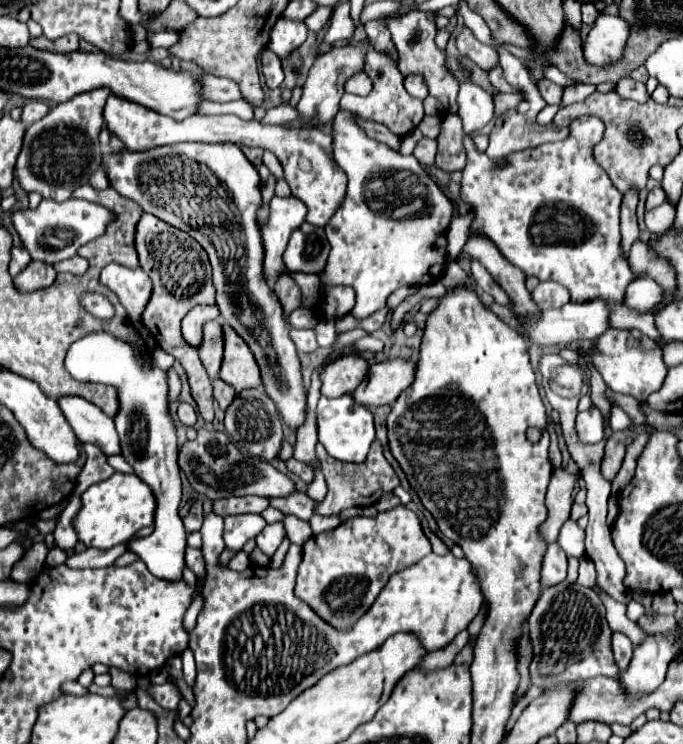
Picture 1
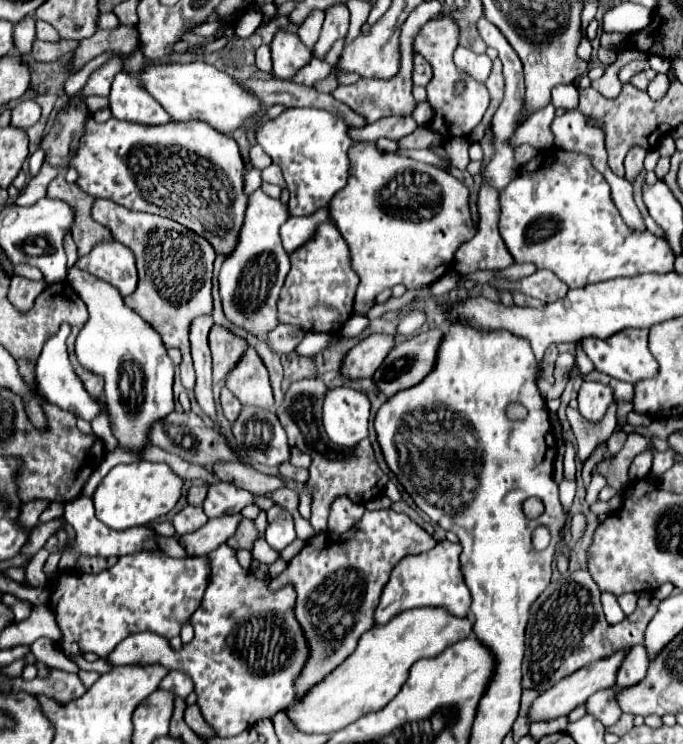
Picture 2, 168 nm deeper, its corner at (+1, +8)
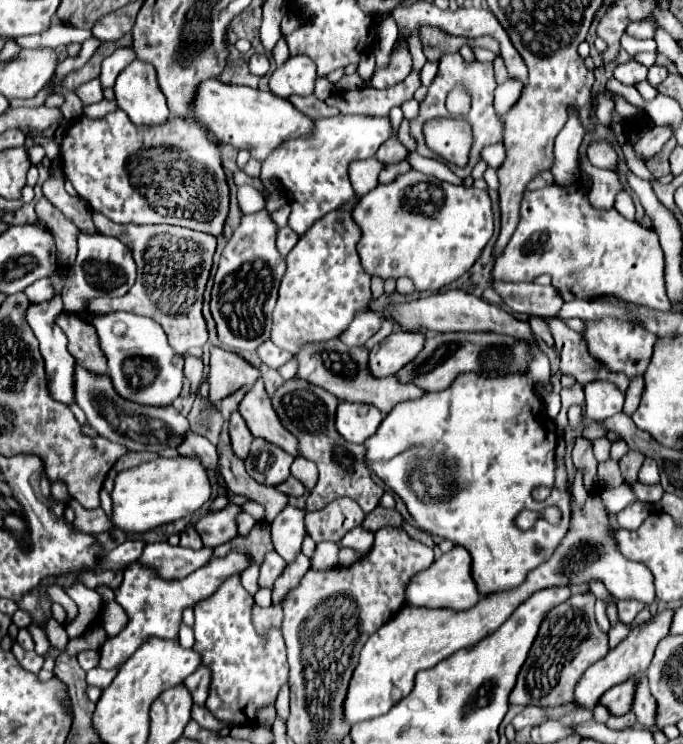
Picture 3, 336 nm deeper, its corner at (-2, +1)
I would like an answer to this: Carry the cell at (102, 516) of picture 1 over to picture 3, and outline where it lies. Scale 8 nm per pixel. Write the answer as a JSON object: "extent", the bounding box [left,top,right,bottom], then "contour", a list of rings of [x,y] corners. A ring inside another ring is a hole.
{"extent":[112,458,210,534],"contour":[[[156,458],[152,462],[128,468],[116,476],[112,490],[112,522],[120,530],[140,534],[150,528],[194,514],[210,500],[210,496],[210,476],[198,458]]]}

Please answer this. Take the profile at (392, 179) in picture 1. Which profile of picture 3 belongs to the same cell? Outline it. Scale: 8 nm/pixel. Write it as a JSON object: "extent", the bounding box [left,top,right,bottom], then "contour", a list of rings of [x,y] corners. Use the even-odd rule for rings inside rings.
{"extent":[352,170,494,292],"contour":[[[416,170],[370,190],[352,216],[362,228],[358,254],[364,270],[384,280],[408,276],[420,292],[442,290],[466,274],[494,234],[492,202],[484,190],[454,186]]]}

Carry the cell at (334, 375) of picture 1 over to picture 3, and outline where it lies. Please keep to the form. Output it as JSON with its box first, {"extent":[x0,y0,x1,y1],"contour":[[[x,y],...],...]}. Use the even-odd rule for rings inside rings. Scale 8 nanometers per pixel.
{"extent":[370,332,426,376],"contour":[[[392,332],[380,346],[374,346],[370,352],[370,370],[374,376],[396,374],[410,358],[418,356],[426,336],[422,332]]]}

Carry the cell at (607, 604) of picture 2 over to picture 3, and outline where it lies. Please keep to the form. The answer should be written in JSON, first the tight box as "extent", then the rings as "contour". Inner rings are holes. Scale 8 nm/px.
{"extent":[608,622,630,648],"contour":[[[622,622],[618,626],[614,626],[614,628],[610,628],[610,632],[608,632],[608,636],[610,636],[610,648],[616,648],[616,644],[620,644],[628,636],[628,632],[630,632],[630,626],[626,626]]]}

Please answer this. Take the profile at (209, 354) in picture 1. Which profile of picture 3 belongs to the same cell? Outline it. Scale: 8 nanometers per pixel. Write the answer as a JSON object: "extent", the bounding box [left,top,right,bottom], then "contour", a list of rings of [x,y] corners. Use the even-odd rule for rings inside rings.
{"extent":[208,348,260,402],"contour":[[[210,348],[210,374],[208,374],[208,398],[210,402],[220,402],[226,396],[234,394],[242,386],[252,386],[260,378],[260,372],[250,366],[240,356],[222,350]]]}

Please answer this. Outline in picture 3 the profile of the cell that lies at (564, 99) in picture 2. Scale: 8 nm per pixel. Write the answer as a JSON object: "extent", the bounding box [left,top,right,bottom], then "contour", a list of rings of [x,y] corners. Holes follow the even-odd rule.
{"extent":[552,110,584,186],"contour":[[[570,110],[570,120],[558,134],[556,146],[554,146],[556,162],[552,166],[552,174],[560,186],[570,186],[576,180],[580,180],[578,148],[582,144],[582,138],[584,138],[584,128],[582,128],[578,116],[574,114],[574,110]]]}

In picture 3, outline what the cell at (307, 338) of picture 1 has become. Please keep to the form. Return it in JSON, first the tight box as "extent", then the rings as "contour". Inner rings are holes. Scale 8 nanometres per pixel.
{"extent":[256,340,292,368],"contour":[[[272,340],[262,344],[256,352],[258,352],[258,358],[262,360],[262,364],[266,364],[268,368],[280,368],[284,362],[288,362],[292,358],[292,354],[286,354],[286,350],[274,346]]]}

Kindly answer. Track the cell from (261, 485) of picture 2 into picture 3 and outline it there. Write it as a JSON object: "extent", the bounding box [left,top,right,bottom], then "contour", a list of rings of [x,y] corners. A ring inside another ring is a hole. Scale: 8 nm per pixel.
{"extent":[176,434,218,468],"contour":[[[186,434],[186,438],[182,440],[182,446],[176,448],[178,454],[182,456],[194,456],[194,458],[200,458],[202,464],[206,468],[214,468],[218,464],[218,454],[216,454],[216,446],[212,446],[204,436],[200,434]]]}

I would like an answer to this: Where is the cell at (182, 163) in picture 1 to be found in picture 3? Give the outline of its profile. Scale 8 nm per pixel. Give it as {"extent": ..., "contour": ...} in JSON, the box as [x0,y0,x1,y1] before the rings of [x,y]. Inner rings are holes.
{"extent":[62,108,228,236],"contour":[[[116,108],[104,118],[78,116],[68,126],[62,140],[62,170],[74,190],[88,206],[118,224],[176,224],[190,230],[220,236],[228,216],[228,184],[222,170],[220,150],[208,140],[198,124],[170,118],[164,126],[134,126]]]}

